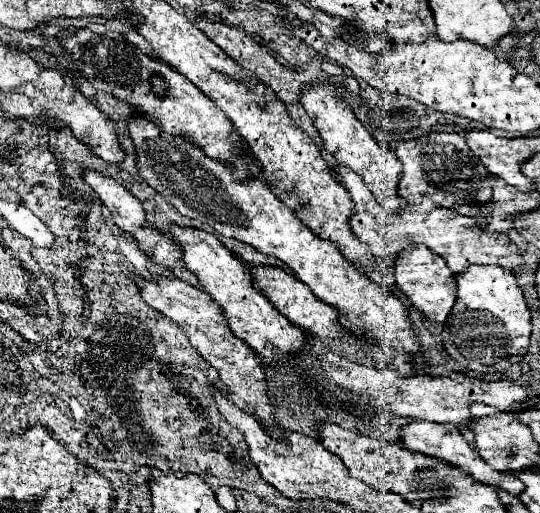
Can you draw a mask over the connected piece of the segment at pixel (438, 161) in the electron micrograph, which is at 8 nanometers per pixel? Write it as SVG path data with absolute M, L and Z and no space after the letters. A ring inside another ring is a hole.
M430 133L428 137L416 139L416 141L396 141L396 157L402 161L404 165L404 173L398 185L398 195L402 199L406 199L408 203L420 203L424 195L430 195L434 199L434 203L448 207L448 209L456 209L460 215L472 215L472 217L480 217L480 205L488 203L492 199L492 185L486 183L486 179L490 177L488 169L484 169L484 165L480 165L478 157L468 149L466 141L452 141L452 135L458 133Z

